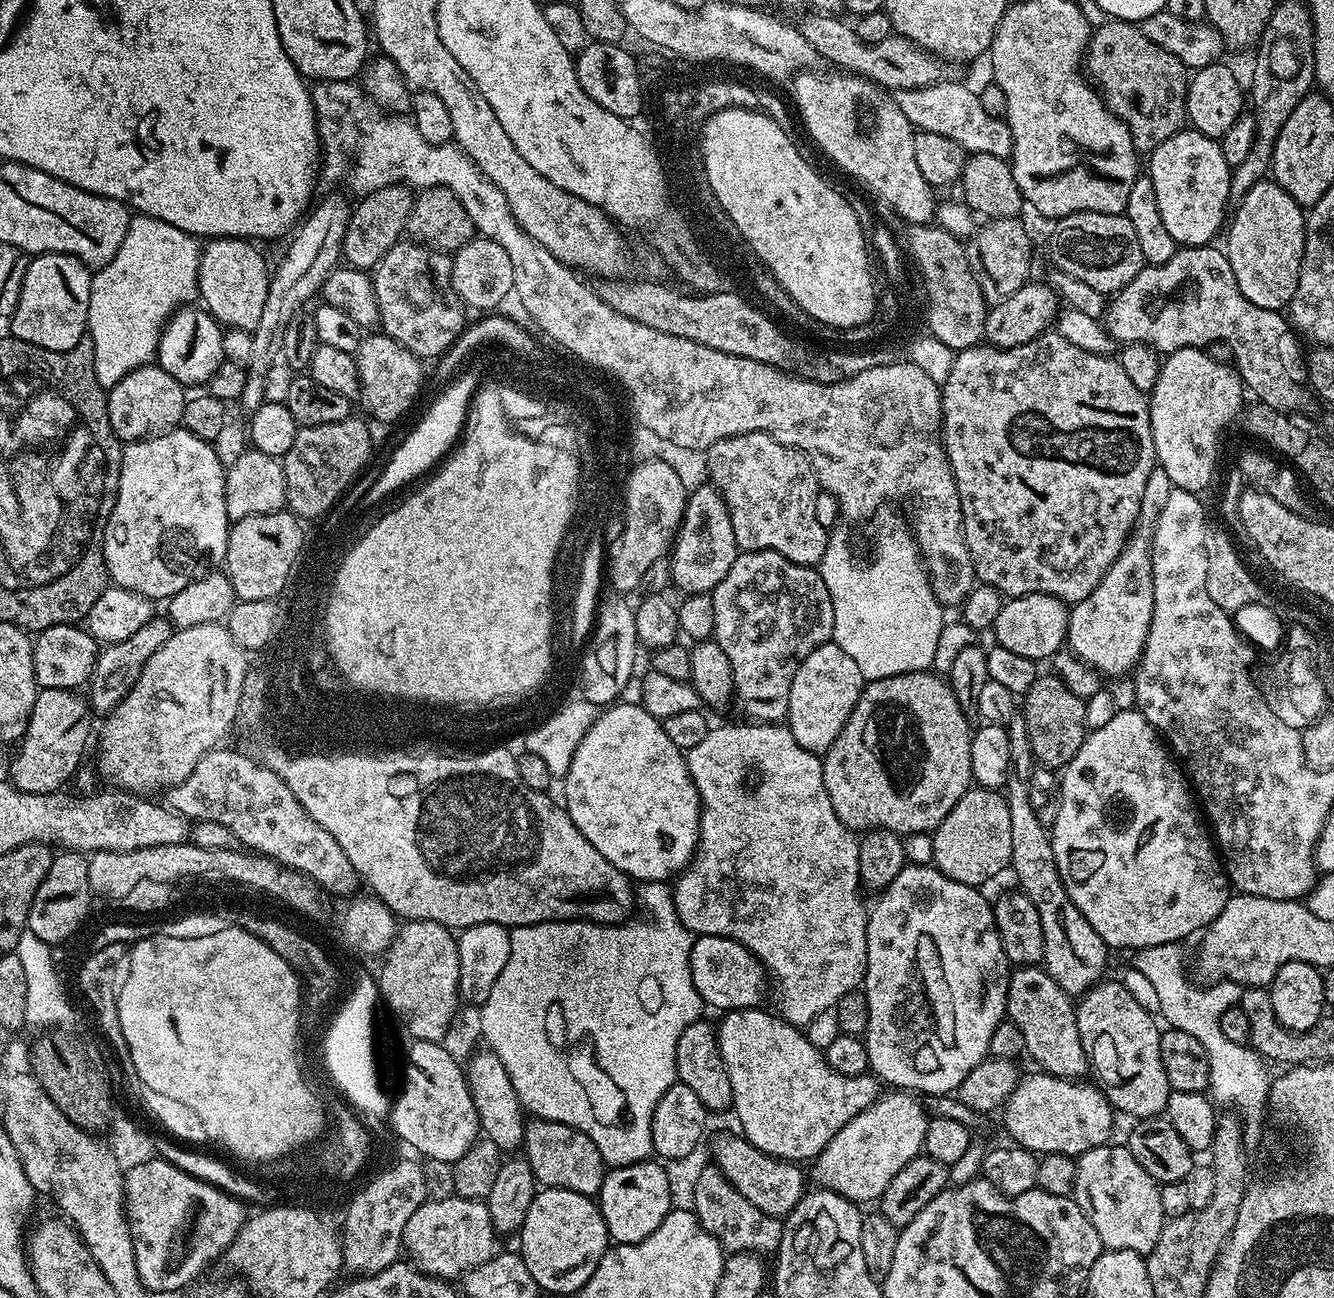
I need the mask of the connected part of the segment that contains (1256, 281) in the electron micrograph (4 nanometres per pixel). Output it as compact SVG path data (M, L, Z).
M1271 178L1259 180L1250 186L1235 208L1226 228L1226 255L1230 270L1234 270L1238 290L1242 290L1242 294L1246 294L1254 306L1262 306L1262 310L1280 312L1287 309L1294 298L1294 290L1298 290L1298 274L1302 270L1306 242L1305 209Z

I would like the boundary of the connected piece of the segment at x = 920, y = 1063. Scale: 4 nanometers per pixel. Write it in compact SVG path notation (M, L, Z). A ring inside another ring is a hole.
M908 864L890 882L890 886L879 893L876 905L871 905L868 912L868 929L866 930L866 970L864 971L864 983L862 989L869 1006L869 1022L863 1042L868 1047L868 1067L881 1081L884 1080L896 1090L911 1090L913 1093L921 1094L925 1097L943 1096L952 1094L959 1089L960 1084L989 1055L988 1047L990 1038L994 1038L994 1030L1005 1019L1008 1011L1008 977L1010 975L1010 965L1000 932L996 929L996 919L992 913L990 900L982 894L979 887L963 885L962 882L952 881L946 877L935 866L925 866L923 864Z

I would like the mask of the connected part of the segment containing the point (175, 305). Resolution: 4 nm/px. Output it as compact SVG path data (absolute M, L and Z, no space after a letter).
M143 214L133 215L129 219L126 238L122 238L118 254L114 254L111 262L93 275L90 286L87 335L94 350L96 377L105 390L113 388L123 376L136 368L153 363L165 324L172 319L177 309L191 305L197 299L201 251L197 237L178 230L178 226L170 226L170 222Z

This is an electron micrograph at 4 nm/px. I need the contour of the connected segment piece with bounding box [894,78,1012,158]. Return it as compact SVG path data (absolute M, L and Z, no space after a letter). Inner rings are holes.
M941 78L934 84L921 88L901 88L895 93L897 106L906 114L913 129L930 134L942 134L958 142L965 153L985 152L1005 158L1012 155L1012 135L1003 119L986 114L982 102L975 91L971 92L964 84L956 80Z

